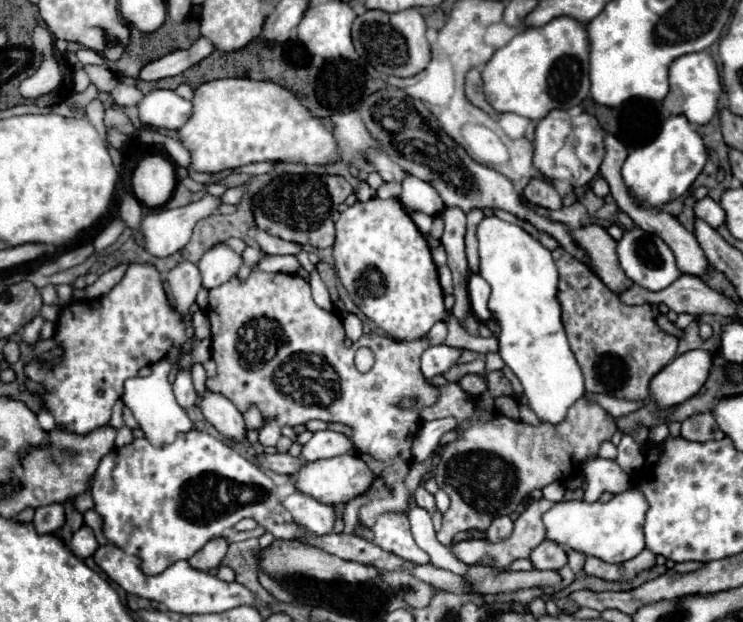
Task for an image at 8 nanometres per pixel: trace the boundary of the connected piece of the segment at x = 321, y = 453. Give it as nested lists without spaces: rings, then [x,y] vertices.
[[[330,430],[314,432],[310,442],[306,442],[300,452],[302,458],[332,458],[340,454],[354,454],[354,446],[344,434]]]

